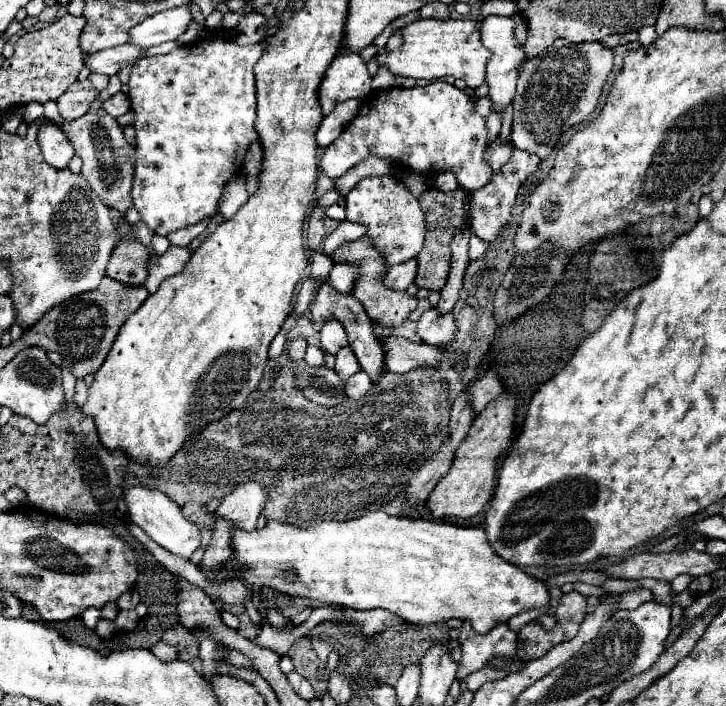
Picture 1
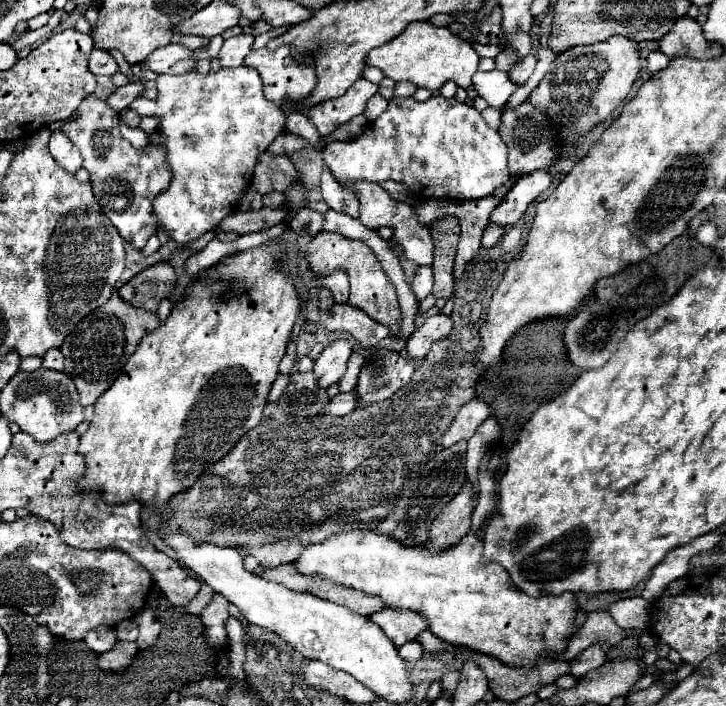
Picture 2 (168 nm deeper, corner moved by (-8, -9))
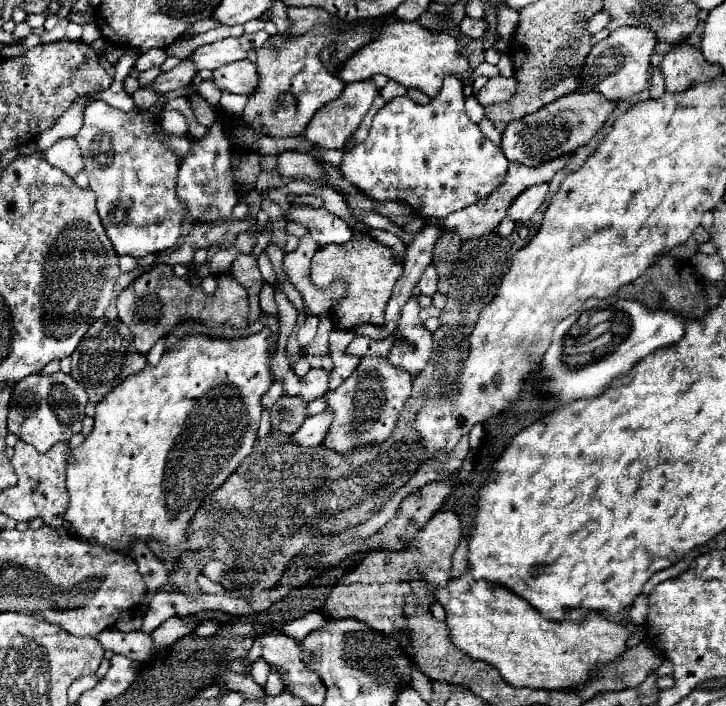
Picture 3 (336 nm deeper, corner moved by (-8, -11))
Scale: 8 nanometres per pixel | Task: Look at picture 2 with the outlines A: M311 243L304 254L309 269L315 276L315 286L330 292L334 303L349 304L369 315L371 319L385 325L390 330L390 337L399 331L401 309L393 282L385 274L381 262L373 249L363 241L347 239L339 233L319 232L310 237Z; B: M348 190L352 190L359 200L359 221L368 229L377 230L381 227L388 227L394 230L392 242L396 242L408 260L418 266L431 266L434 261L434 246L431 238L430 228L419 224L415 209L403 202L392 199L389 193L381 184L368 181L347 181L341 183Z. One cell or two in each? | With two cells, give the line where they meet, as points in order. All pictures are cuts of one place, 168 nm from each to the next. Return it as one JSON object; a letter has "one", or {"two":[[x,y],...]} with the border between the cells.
{"A":{"two":[[317,274],[323,275],[335,269],[342,269],[349,278],[348,303]]},"B":"one"}

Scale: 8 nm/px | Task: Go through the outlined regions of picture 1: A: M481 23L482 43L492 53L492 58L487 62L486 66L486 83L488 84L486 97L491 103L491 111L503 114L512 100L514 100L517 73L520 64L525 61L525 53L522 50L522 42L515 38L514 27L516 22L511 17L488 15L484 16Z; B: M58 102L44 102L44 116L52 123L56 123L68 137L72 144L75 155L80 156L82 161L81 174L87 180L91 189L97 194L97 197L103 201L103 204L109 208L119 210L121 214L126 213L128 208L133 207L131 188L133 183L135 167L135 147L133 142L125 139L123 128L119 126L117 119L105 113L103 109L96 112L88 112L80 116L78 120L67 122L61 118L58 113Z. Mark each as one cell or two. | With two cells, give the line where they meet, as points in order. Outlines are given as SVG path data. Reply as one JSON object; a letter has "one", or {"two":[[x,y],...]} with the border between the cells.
{"A":"one","B":"one"}

